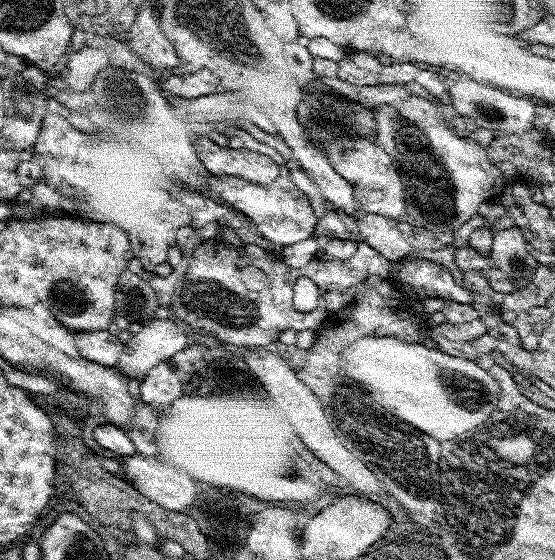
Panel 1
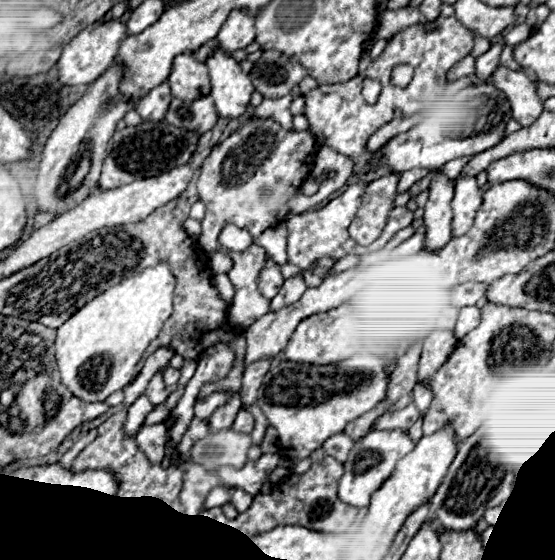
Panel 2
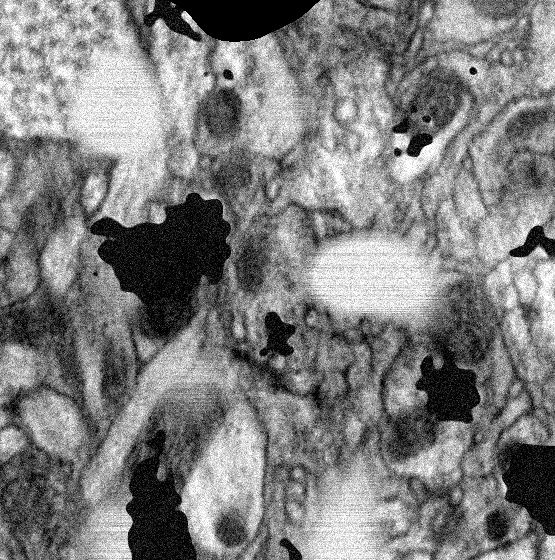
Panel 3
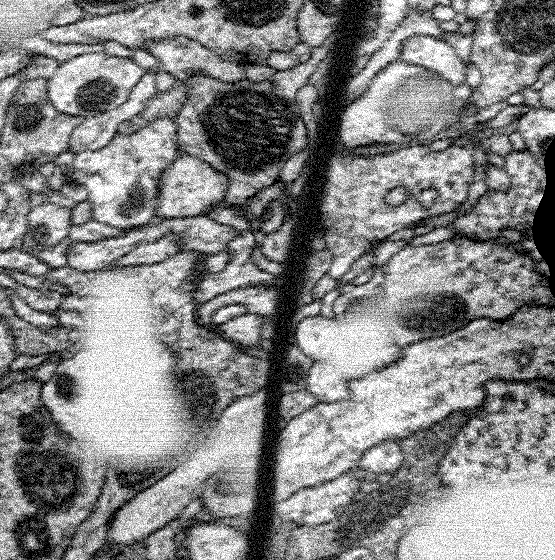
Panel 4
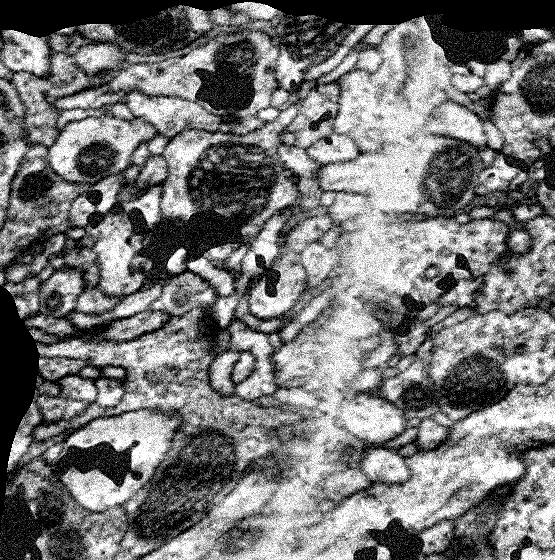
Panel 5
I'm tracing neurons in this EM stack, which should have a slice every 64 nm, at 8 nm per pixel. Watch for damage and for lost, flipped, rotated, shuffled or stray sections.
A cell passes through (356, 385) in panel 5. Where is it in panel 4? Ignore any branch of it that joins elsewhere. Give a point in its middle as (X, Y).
(325, 284)

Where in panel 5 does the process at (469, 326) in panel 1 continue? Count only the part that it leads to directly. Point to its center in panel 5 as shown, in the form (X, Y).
(73, 388)

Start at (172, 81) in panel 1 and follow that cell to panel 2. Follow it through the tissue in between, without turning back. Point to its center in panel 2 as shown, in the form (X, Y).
(465, 202)

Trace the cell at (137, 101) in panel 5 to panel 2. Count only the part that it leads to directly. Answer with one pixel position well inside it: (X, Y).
(436, 346)

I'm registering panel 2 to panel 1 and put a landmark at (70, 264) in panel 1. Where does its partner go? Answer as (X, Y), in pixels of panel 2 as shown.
(327, 19)

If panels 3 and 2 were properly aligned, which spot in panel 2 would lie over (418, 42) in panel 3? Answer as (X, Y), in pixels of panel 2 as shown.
(498, 53)

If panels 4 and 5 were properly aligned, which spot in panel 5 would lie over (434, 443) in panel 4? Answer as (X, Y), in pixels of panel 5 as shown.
(485, 516)

